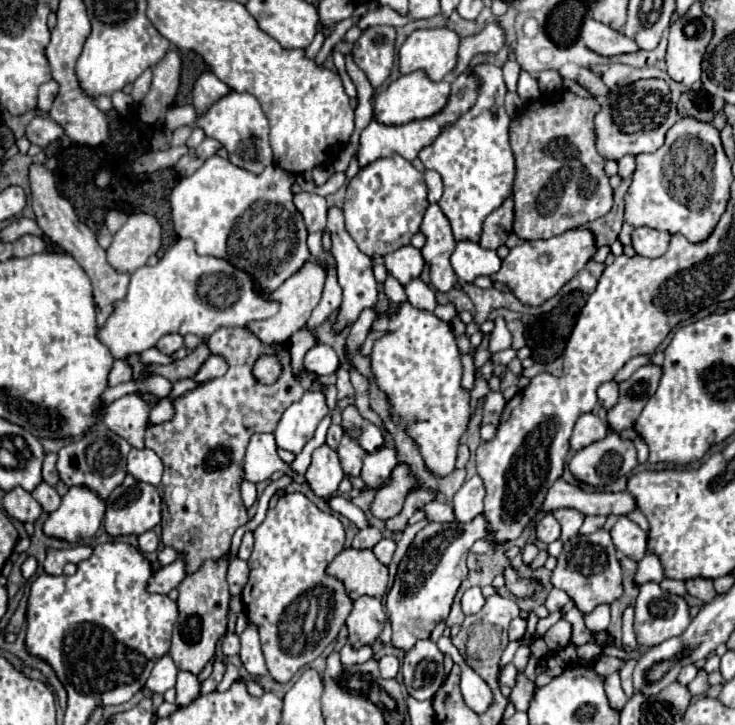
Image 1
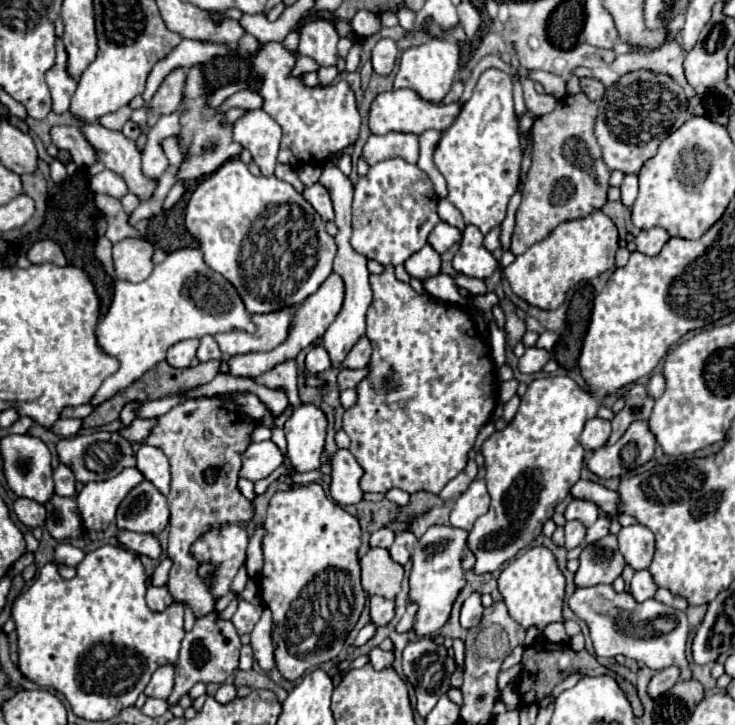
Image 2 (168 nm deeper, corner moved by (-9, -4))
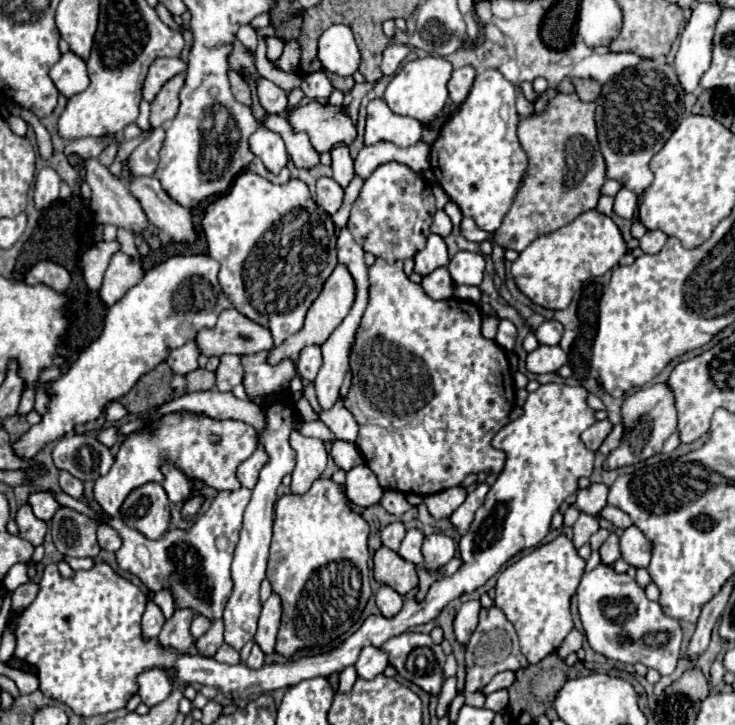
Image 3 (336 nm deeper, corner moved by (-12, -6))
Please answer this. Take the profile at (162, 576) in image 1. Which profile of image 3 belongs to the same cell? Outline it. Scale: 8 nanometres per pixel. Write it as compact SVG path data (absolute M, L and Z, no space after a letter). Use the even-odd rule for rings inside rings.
M150 600L146 604L146 612L142 616L142 632L144 632L144 638L156 638L160 634L160 628L164 626L164 614L162 610Z

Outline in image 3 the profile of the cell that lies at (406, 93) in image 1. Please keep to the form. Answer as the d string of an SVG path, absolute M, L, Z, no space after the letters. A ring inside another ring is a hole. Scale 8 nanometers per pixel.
M374 98L368 104L364 144L376 144L380 140L390 140L400 148L408 148L420 140L422 124L416 118L402 116L390 110L382 98Z

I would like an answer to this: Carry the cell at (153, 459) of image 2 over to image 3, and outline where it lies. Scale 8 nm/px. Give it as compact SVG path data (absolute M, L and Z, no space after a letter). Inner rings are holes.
M162 464L160 466L162 474L164 474L164 482L162 488L166 490L168 498L174 504L180 504L184 498L190 496L190 480L188 476L184 476L184 472L180 472L176 466L172 464Z

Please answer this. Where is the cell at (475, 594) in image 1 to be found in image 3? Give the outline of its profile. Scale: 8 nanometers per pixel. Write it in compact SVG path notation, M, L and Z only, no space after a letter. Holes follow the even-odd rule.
M468 600L462 604L462 608L456 614L454 620L454 632L456 632L456 640L466 644L468 638L472 636L472 632L478 626L478 612L480 612L480 602L478 600Z

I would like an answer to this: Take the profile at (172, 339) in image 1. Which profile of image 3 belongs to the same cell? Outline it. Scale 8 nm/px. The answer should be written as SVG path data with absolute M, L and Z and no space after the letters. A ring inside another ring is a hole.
M192 340L180 348L176 348L176 352L170 352L166 364L176 372L176 374L188 374L192 370L198 368L198 344Z

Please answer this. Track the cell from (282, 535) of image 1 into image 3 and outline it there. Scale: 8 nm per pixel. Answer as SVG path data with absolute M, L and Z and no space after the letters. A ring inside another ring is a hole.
M318 478L312 488L306 492L306 494L284 494L278 498L276 502L276 518L274 518L274 538L272 538L272 546L270 546L270 558L268 558L268 570L266 570L266 578L270 580L272 584L272 592L280 596L282 600L282 624L280 624L280 630L278 630L278 640L276 640L276 652L290 658L294 656L298 650L308 650L308 648L326 648L330 642L334 642L340 634L346 634L356 622L358 618L362 616L362 610L370 598L370 582L368 582L368 532L370 532L370 526L366 524L366 520L352 512L348 506L346 506L346 500L344 500L344 494L342 494L344 486L340 484L334 484L332 480L322 480Z

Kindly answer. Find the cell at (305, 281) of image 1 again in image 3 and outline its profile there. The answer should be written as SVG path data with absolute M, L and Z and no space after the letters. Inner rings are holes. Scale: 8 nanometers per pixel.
M236 308L224 310L218 316L216 328L204 328L204 332L196 336L196 342L204 356L250 356L262 350L270 350L274 346L270 330L248 320L244 314L236 312Z

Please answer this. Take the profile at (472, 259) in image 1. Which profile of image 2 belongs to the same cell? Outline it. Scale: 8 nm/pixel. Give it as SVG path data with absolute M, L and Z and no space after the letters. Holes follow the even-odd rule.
M465 226L461 248L453 258L453 268L457 274L465 274L471 278L489 278L497 270L497 260L483 246L483 234L477 226Z

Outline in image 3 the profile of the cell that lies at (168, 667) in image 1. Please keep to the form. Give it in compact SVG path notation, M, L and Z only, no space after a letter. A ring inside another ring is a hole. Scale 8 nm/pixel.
M154 668L154 670L140 674L138 686L140 686L138 694L140 694L142 702L148 706L156 706L156 704L164 702L168 698L168 694L174 690L172 678L160 668Z

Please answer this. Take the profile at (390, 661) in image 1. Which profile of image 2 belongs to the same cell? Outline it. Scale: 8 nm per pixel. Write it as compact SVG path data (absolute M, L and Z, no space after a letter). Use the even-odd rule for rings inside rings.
M371 648L367 652L367 658L369 658L369 664L375 670L383 670L383 668L391 668L393 666L393 652L385 652L381 648Z

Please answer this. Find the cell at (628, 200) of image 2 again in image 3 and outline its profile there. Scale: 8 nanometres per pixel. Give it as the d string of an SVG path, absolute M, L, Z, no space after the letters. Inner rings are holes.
M622 188L618 194L616 194L616 200L614 200L614 212L622 218L632 218L632 214L636 212L636 206L638 206L638 196L634 190L628 190L628 188Z

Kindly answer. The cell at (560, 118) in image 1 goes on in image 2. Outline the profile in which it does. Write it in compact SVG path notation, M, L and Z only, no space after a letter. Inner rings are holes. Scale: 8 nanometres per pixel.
M583 92L559 100L553 112L535 120L533 164L523 186L523 200L517 208L511 252L523 254L535 242L547 238L553 228L565 220L585 218L603 208L609 190L609 168L601 158L595 138L597 104Z

